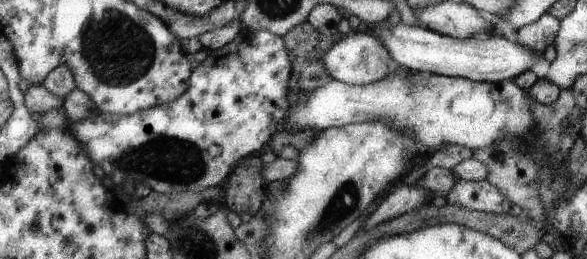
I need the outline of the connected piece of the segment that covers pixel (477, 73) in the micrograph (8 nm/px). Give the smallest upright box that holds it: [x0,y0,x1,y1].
[376,21,544,83]

